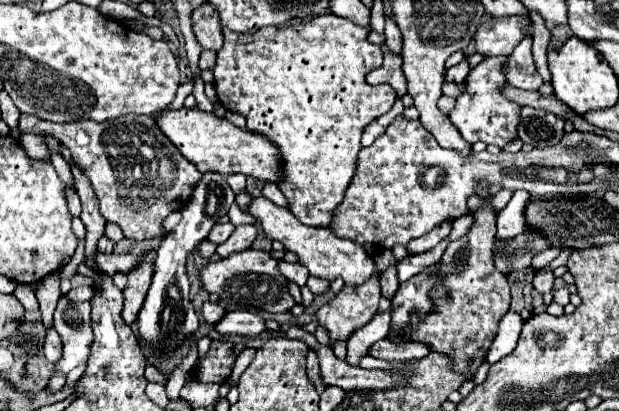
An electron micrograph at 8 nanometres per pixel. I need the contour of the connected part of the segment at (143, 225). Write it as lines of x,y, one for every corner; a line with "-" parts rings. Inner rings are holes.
21,115
21,133
49,133
61,139
71,151
73,161
87,175
99,199
101,215
109,223
117,223
127,239
153,241
163,239
163,221
169,213
185,207
201,173
189,163
155,123
157,115
121,115
105,123
75,121
51,123
35,115

